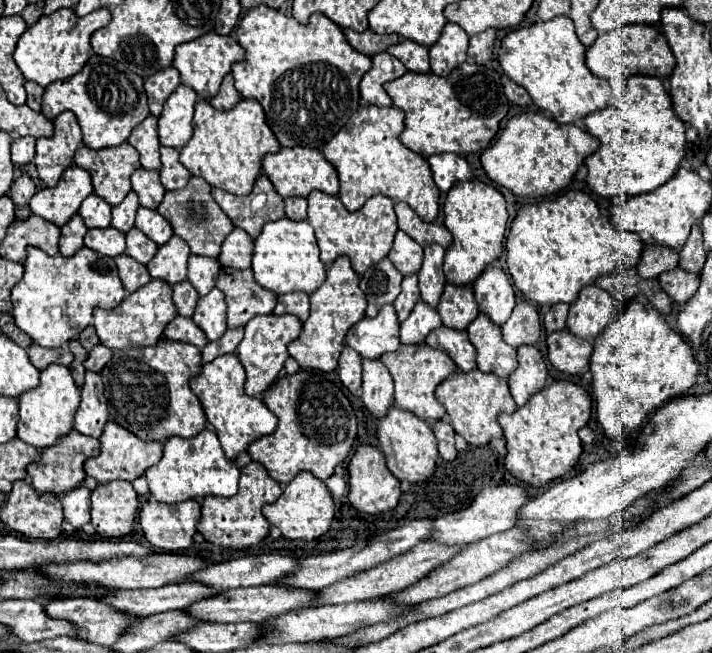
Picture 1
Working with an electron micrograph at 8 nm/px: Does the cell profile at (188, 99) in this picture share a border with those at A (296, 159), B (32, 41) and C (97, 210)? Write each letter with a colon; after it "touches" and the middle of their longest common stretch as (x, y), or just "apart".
A: apart
B: apart
C: apart

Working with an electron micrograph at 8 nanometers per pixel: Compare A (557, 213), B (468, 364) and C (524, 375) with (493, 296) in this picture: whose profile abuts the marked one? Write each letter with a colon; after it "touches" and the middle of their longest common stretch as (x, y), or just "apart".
A: touches (511, 281)
B: apart
C: apart

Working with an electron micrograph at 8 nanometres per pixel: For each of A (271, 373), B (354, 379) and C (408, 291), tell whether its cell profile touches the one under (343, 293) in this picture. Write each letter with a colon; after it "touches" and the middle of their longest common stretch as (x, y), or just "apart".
A: touches (294, 340)
B: touches (339, 357)
C: apart

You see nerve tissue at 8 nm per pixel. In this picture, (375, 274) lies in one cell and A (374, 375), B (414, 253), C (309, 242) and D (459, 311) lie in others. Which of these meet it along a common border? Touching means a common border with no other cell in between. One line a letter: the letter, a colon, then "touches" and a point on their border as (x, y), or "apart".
A: apart
B: touches (394, 266)
C: apart
D: apart

